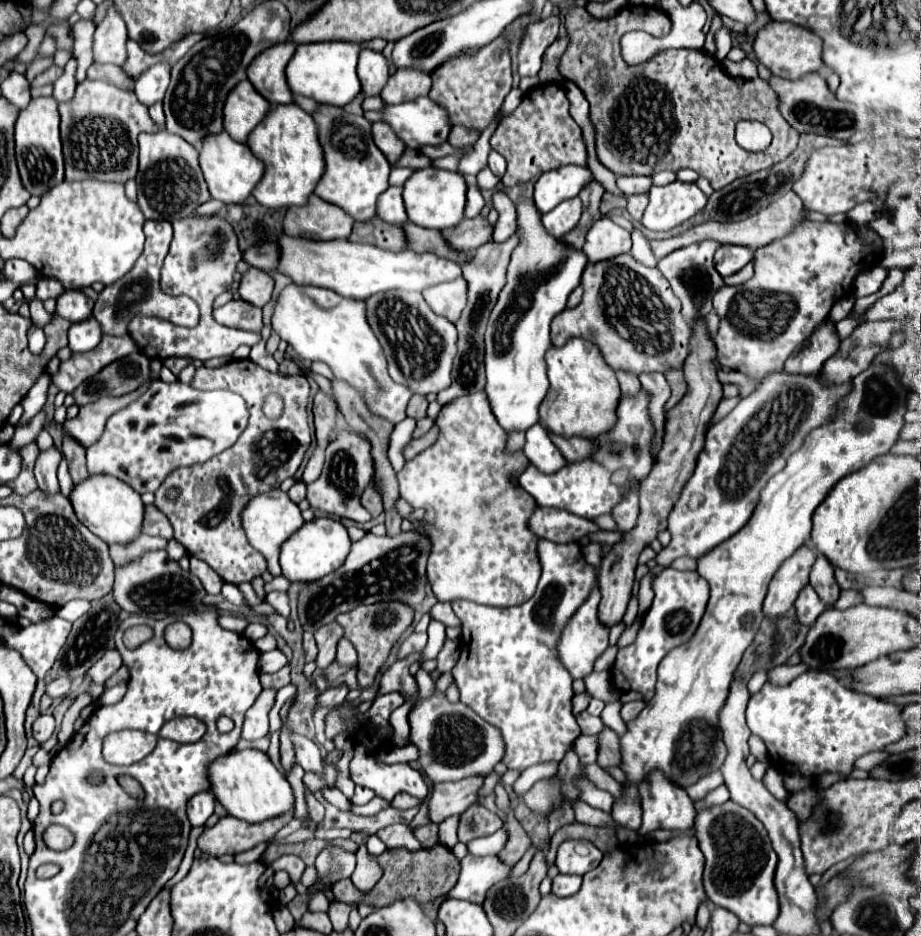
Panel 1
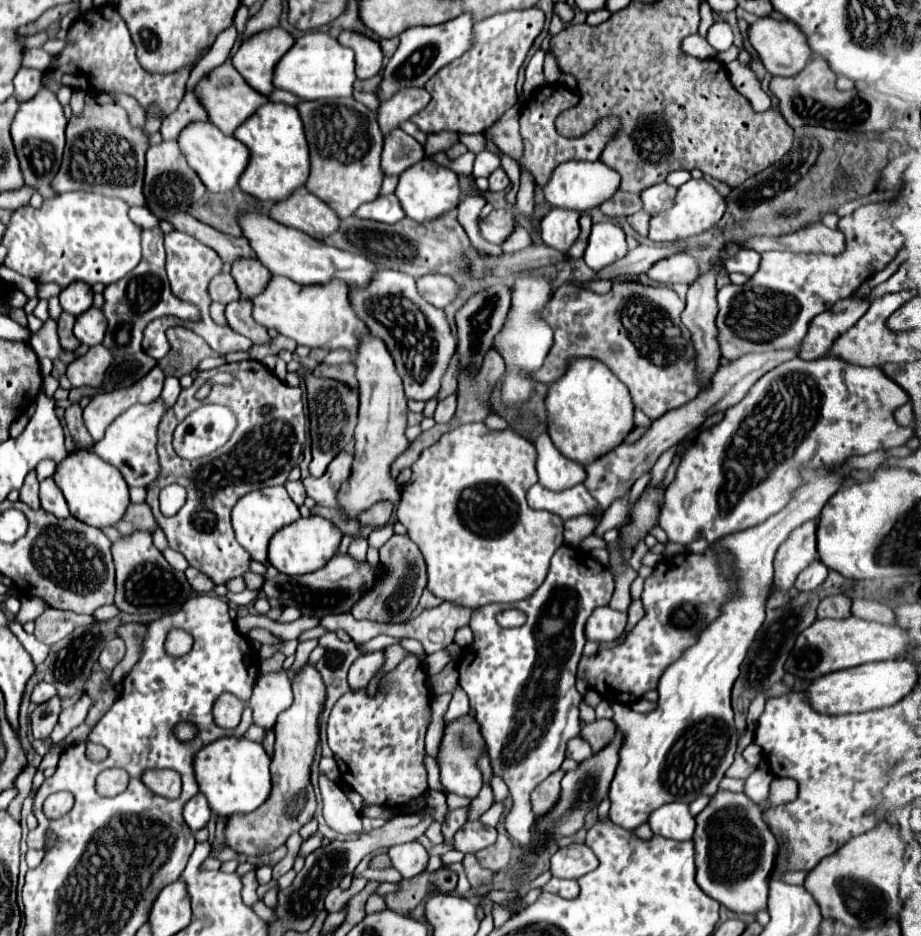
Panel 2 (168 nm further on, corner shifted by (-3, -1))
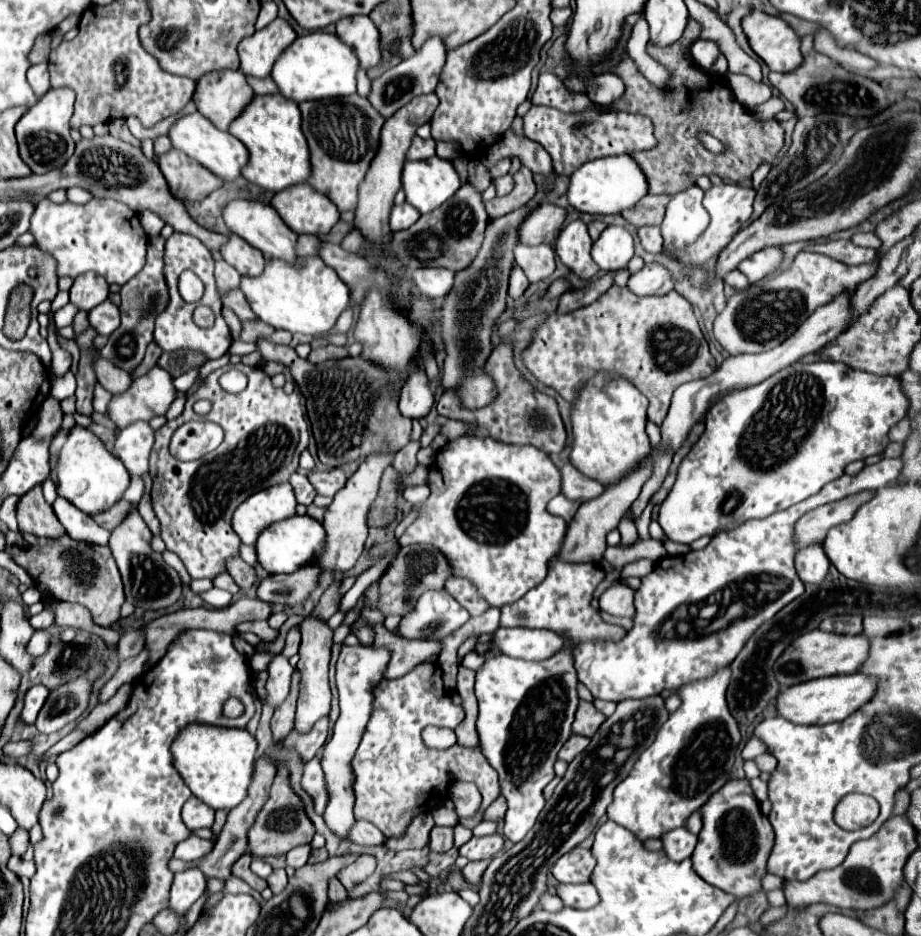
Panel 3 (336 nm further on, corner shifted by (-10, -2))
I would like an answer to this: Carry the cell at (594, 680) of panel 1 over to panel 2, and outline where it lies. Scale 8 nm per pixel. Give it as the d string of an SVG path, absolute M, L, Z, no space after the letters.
M805 470L803 478L807 480L805 486L801 486L795 494L793 500L775 516L765 520L763 524L757 524L753 528L729 534L723 538L717 546L729 550L735 554L735 576L739 580L739 594L735 600L725 604L723 614L711 622L699 636L697 644L691 646L681 660L673 662L665 674L659 680L659 702L657 710L649 714L639 714L633 712L627 706L611 704L615 710L615 724L625 732L625 742L619 752L621 760L615 772L615 778L611 782L609 790L609 800L611 800L611 810L609 818L617 826L625 830L635 830L637 826L645 824L649 814L669 802L685 802L691 804L697 796L713 796L719 788L719 782L727 768L733 764L733 754L737 750L737 728L733 722L733 710L731 710L731 686L739 676L739 666L765 620L765 604L767 604L767 590L773 582L773 556L779 548L779 544L785 542L789 532L797 528L799 524L817 518L821 508L827 504L827 500L841 488L845 476L841 472L831 472L831 470Z

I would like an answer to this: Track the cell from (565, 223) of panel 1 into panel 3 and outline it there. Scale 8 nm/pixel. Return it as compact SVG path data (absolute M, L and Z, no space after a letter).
M580 219L568 221L560 229L558 239L554 243L554 249L560 261L568 269L572 269L580 279L586 279L586 281L600 271L600 267L590 257L590 247L592 247L592 241L588 237L586 223Z

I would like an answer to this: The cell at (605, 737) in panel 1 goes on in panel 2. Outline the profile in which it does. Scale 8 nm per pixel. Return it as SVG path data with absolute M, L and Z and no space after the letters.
M597 718L595 722L581 722L581 732L579 736L589 742L593 752L599 752L615 734L615 724L613 720Z

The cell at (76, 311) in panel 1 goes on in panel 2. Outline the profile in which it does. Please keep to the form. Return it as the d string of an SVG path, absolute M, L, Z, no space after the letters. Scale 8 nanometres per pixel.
M73 282L61 290L59 300L61 300L61 308L65 312L79 316L85 310L89 310L89 306L93 304L93 290L85 282Z

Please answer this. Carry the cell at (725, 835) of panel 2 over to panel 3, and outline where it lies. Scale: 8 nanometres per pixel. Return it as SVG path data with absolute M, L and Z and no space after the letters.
M732 779L724 789L716 791L710 801L700 809L702 831L698 845L692 853L694 871L710 885L724 893L744 899L762 891L762 877L766 875L766 863L774 845L774 831L768 817L760 811L760 803L754 797L746 779Z

